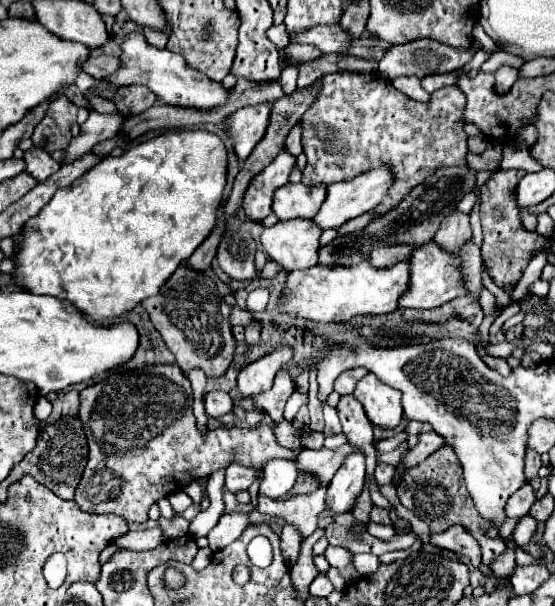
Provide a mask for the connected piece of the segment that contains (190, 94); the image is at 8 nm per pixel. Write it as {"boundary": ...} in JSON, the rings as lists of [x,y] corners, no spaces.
{"boundary":[[[141,33],[127,35],[127,39],[123,43],[121,69],[119,69],[119,73],[115,73],[115,77],[109,77],[109,81],[115,85],[145,85],[157,95],[159,103],[197,109],[197,111],[219,109],[231,97],[231,89],[225,89],[223,83],[209,81],[207,75],[191,69],[187,65],[187,61],[183,61],[183,57],[179,57],[177,53],[149,45]]]}

